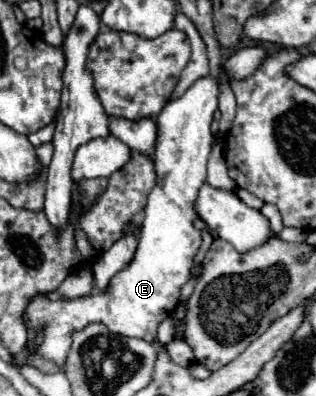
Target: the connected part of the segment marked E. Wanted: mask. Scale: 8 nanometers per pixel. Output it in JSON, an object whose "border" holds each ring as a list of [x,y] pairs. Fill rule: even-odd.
{"border":[[[212,77],[198,79],[184,95],[176,97],[176,101],[170,101],[162,113],[156,119],[158,125],[158,141],[154,149],[154,169],[156,169],[156,183],[154,189],[148,195],[148,203],[144,207],[142,217],[142,229],[140,229],[140,243],[134,253],[134,259],[126,269],[116,273],[116,277],[108,283],[108,289],[104,293],[90,293],[84,297],[74,299],[48,299],[46,295],[38,293],[32,297],[22,313],[22,321],[28,331],[42,333],[42,343],[36,347],[36,353],[48,361],[52,361],[58,367],[66,365],[68,349],[72,347],[72,333],[76,329],[84,329],[90,323],[104,323],[112,333],[124,335],[124,337],[138,337],[146,341],[156,339],[156,327],[160,321],[164,321],[168,315],[172,315],[172,309],[176,309],[180,301],[180,289],[190,279],[190,267],[194,261],[194,255],[198,253],[202,245],[202,231],[194,227],[196,209],[192,205],[198,199],[200,185],[206,181],[206,163],[212,149],[212,133],[210,123],[214,117],[214,111],[218,109],[218,83]]]}

